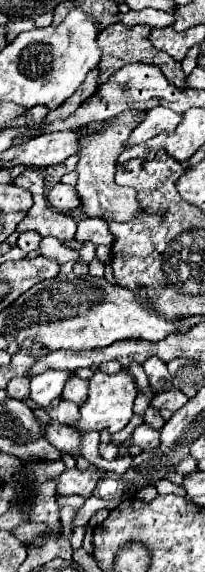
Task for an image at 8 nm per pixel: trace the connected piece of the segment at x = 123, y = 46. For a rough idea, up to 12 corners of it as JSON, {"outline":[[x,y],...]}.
{"outline":[[108,26],[98,34],[98,84],[130,62],[152,64],[188,88],[176,60],[150,42],[150,26]]}

